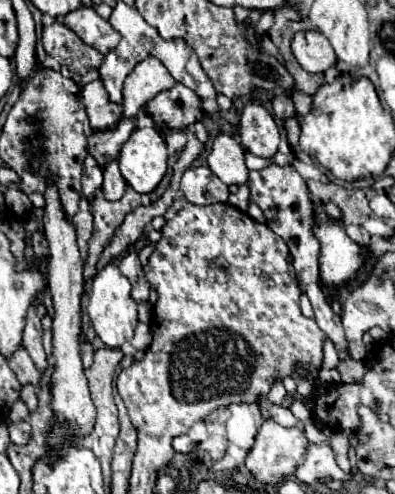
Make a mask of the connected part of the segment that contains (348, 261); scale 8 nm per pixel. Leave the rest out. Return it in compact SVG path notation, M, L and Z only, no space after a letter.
M316 204L316 210L324 212L326 214L326 220L328 220L326 224L316 222L316 226L314 226L314 232L318 234L318 240L322 244L322 252L320 252L320 284L328 284L336 292L336 286L338 284L348 282L360 270L364 258L360 254L360 246L346 236L342 222L338 222L340 210L334 204Z

